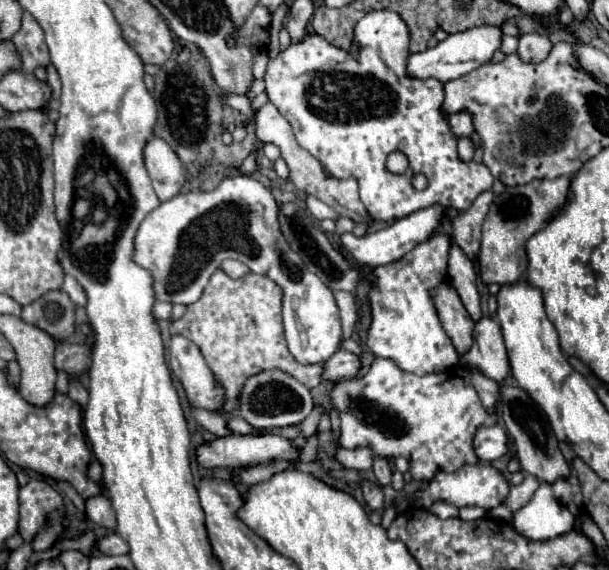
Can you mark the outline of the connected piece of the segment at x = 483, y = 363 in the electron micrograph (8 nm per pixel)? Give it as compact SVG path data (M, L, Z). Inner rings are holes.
M481 317L479 321L475 321L473 347L467 351L467 355L461 357L461 363L479 369L483 375L497 383L507 377L509 361L497 321L493 321L491 317Z

